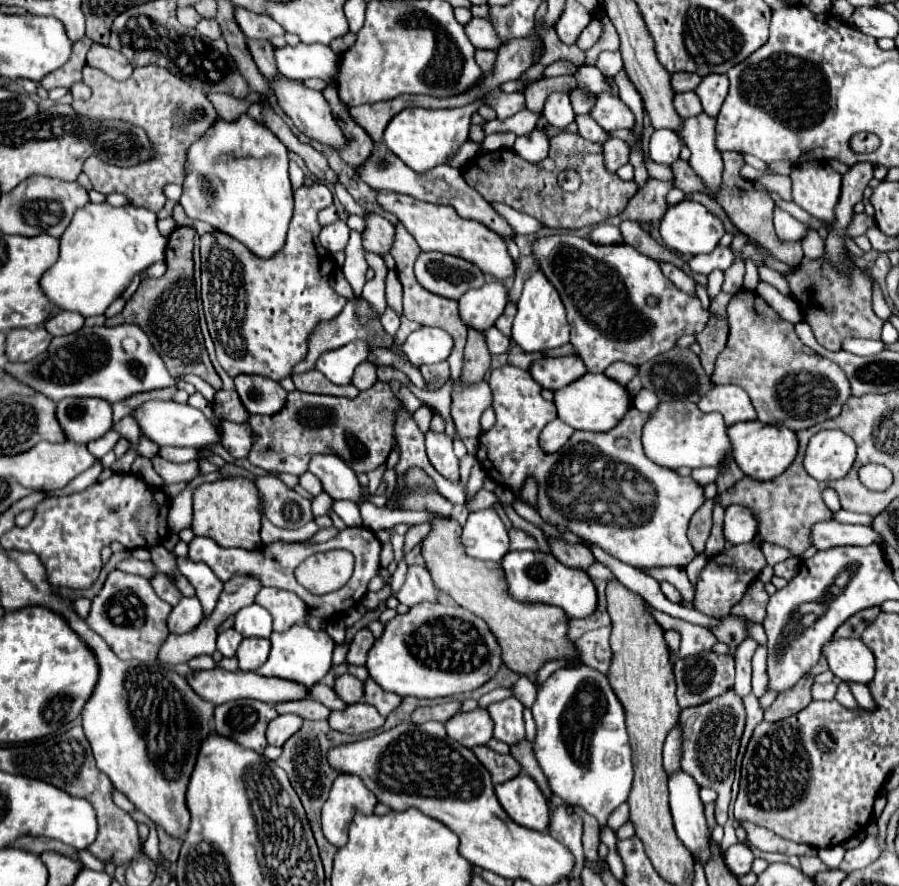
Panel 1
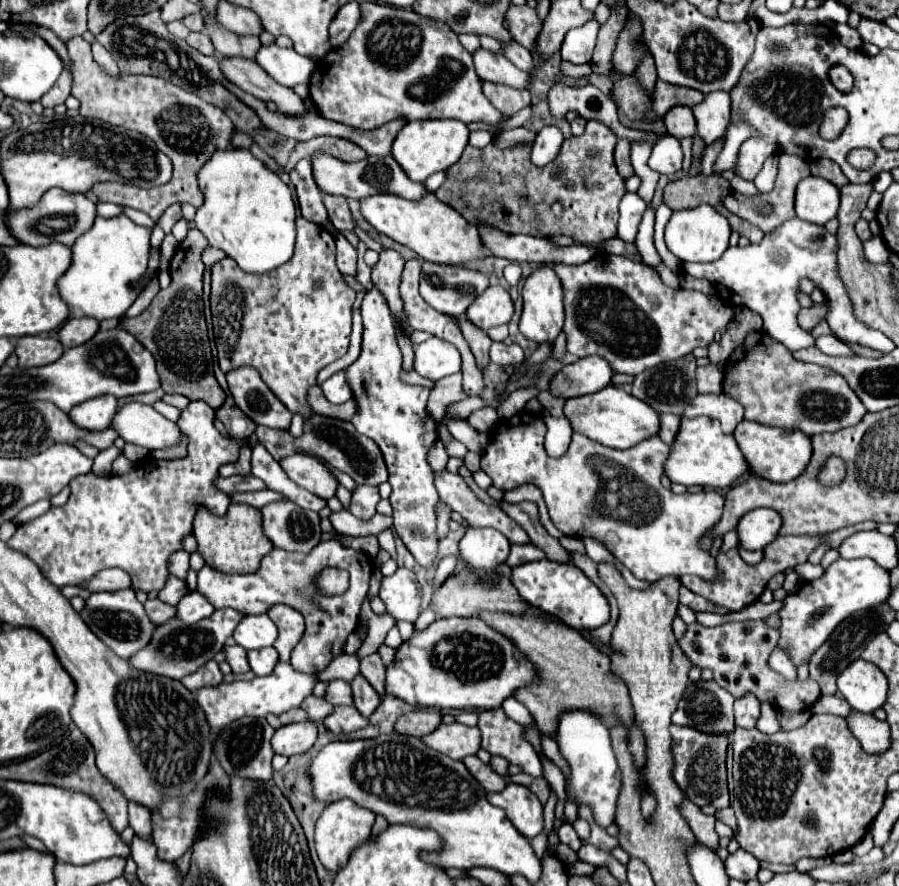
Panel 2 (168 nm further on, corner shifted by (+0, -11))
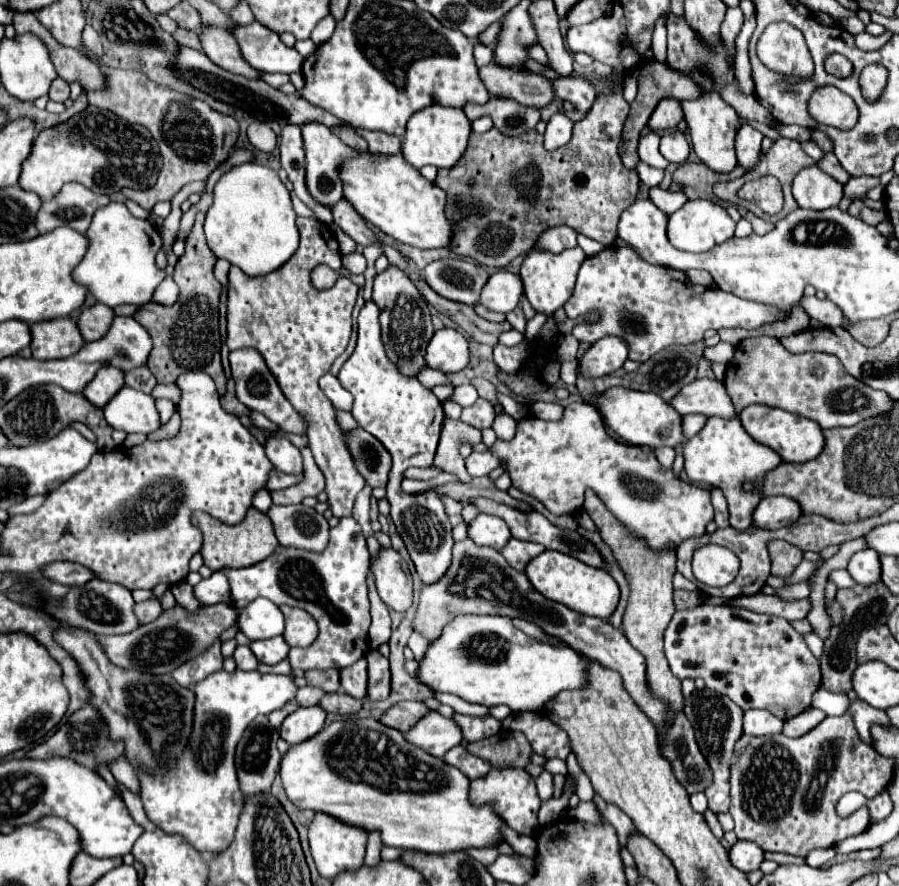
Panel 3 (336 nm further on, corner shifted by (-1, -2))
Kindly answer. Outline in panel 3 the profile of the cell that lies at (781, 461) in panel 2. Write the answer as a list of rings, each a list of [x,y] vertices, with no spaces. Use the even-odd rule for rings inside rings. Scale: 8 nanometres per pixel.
[[[751,404],[739,414],[739,418],[741,418],[745,430],[757,442],[773,448],[783,458],[783,462],[811,460],[811,458],[819,456],[823,446],[825,446],[823,430],[817,422],[813,422],[805,416],[799,416],[799,414],[791,414],[791,412],[781,410],[781,408],[773,408],[773,406],[765,406],[765,404]]]

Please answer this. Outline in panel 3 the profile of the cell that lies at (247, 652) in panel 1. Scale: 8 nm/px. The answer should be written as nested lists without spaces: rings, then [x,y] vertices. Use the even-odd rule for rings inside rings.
[[[275,636],[275,638],[251,642],[251,650],[253,650],[253,654],[257,656],[259,662],[263,662],[263,664],[277,664],[277,662],[287,658],[289,644],[285,642],[283,636]]]

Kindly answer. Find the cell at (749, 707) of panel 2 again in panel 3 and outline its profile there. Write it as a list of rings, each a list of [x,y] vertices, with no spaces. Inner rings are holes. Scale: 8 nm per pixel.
[[[751,710],[745,712],[743,718],[743,732],[749,736],[769,736],[783,732],[783,720],[771,716],[771,712]]]

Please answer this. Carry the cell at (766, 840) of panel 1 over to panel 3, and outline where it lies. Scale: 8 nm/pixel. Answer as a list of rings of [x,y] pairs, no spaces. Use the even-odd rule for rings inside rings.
[[[711,690],[693,692],[685,700],[683,710],[695,728],[695,738],[697,738],[699,750],[705,756],[705,760],[713,772],[713,784],[705,790],[709,808],[715,814],[727,812],[729,810],[729,768],[731,768],[735,742],[743,736],[743,710],[735,702],[727,700],[727,696],[717,696]]]

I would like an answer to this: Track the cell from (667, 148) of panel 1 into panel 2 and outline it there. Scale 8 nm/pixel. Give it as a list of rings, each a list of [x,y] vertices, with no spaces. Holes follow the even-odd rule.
[[[668,135],[668,137],[662,137],[656,141],[652,155],[648,159],[648,165],[650,165],[650,169],[658,171],[660,175],[674,175],[680,171],[678,169],[678,155],[682,159],[680,141],[676,137]]]

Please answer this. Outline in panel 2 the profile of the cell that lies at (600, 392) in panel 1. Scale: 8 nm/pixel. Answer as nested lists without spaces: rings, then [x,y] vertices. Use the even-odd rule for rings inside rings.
[[[608,385],[590,395],[568,399],[564,405],[564,417],[570,421],[576,433],[584,433],[588,439],[614,449],[628,449],[630,445],[642,441],[642,437],[658,433],[658,413],[644,401],[614,385]]]

